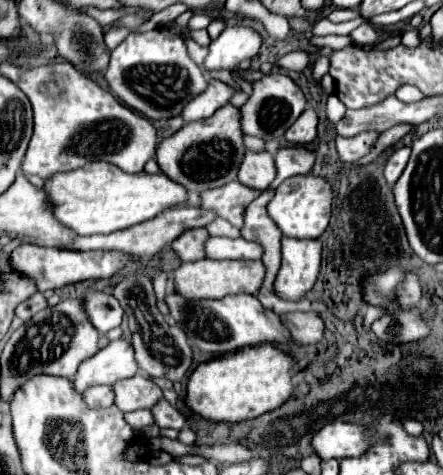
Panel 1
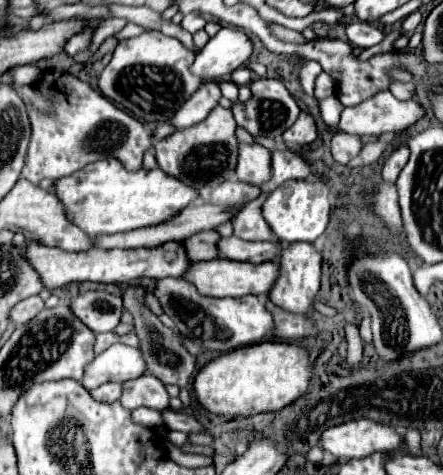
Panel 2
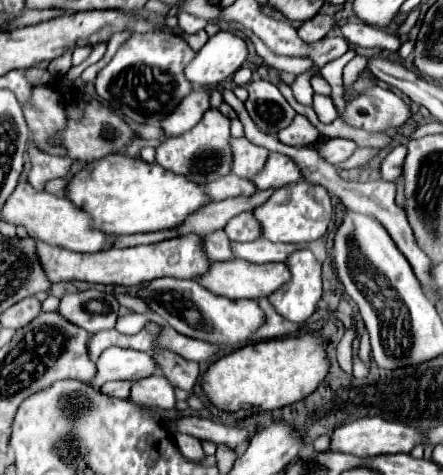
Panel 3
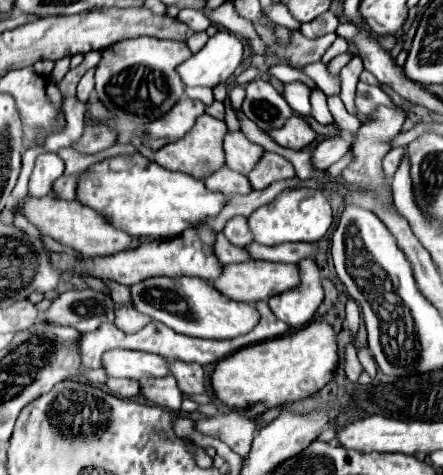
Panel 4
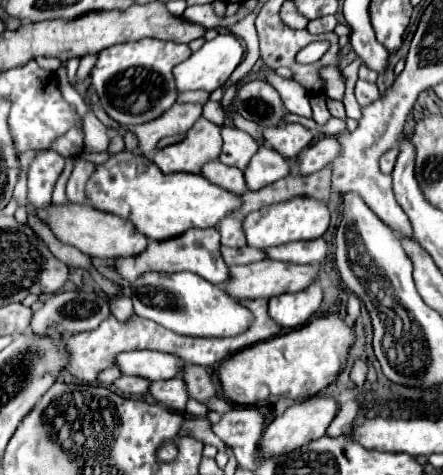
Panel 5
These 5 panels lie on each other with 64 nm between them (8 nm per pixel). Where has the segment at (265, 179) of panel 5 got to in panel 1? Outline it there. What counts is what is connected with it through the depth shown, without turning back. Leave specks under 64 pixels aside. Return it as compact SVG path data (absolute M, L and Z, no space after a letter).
M288 146L288 148L278 148L274 160L276 160L278 174L276 180L272 182L272 188L280 186L290 176L308 174L314 164L314 154L304 146Z

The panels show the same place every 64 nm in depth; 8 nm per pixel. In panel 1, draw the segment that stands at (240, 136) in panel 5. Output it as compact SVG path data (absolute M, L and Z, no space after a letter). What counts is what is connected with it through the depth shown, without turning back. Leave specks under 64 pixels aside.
M250 150L246 152L240 172L238 172L240 184L264 192L272 184L274 176L276 176L276 166L274 166L274 158L270 152L266 152L266 150L264 152L250 152Z

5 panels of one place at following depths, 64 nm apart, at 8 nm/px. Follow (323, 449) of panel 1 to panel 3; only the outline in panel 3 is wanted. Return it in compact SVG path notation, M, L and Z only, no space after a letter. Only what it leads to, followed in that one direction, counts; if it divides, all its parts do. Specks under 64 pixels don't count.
M358 418L358 420L352 420L348 424L342 424L340 428L336 428L332 432L330 450L360 456L360 458L370 458L370 456L380 456L380 454L410 452L422 440L424 440L424 436L416 428L408 428L404 424L388 422L384 418Z

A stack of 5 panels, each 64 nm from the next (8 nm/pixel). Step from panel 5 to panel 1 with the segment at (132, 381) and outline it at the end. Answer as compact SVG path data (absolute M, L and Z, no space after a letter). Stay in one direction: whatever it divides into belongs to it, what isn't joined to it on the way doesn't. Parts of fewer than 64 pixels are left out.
M96 386L82 392L82 400L90 408L108 408L112 406L112 388L110 386Z

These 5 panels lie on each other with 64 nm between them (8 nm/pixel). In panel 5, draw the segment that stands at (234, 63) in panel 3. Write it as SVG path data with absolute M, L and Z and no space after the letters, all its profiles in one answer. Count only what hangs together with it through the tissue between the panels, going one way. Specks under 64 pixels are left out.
M230 32L218 34L214 40L206 42L198 52L194 52L188 60L180 62L174 68L178 92L186 92L186 90L208 90L208 92L212 92L212 90L216 90L218 86L222 86L230 78L230 74L236 70L236 66L242 62L242 58L244 58L244 48L238 42L238 38Z

